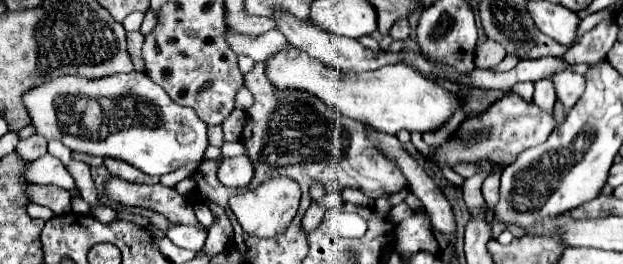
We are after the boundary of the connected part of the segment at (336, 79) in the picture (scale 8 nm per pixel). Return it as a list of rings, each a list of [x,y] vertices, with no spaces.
[[[291,44],[265,60],[265,74],[277,90],[299,90],[319,98],[341,116],[371,126],[377,132],[397,134],[399,130],[427,132],[437,130],[459,106],[457,96],[443,90],[437,82],[425,78],[407,64],[383,66],[373,72],[345,72],[339,74],[331,66],[321,64],[307,52]]]

